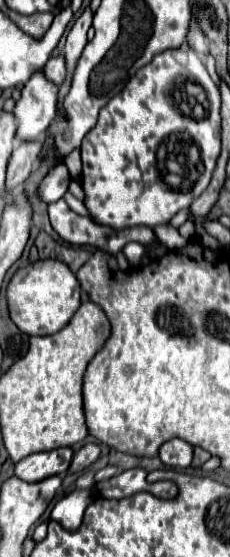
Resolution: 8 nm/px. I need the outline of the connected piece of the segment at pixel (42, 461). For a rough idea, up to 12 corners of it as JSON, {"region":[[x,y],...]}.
{"region":[[72,448],[32,454],[16,464],[16,476],[38,482],[64,474]]}

